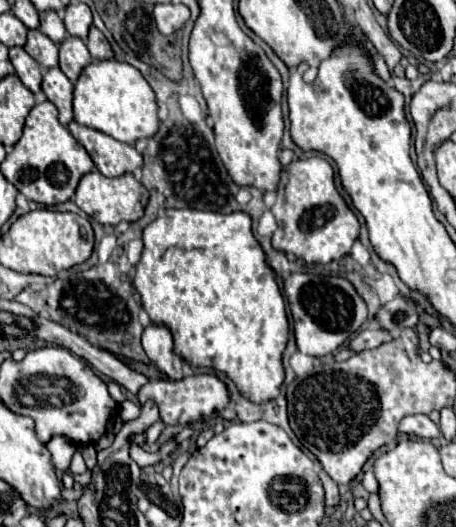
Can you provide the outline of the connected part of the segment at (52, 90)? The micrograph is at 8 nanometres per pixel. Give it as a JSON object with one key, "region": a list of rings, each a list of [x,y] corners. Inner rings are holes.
{"region":[[[49,68],[43,74],[41,90],[47,96],[49,102],[53,102],[59,110],[59,122],[67,126],[73,118],[71,112],[71,100],[73,100],[73,82],[59,70],[59,68]]]}

